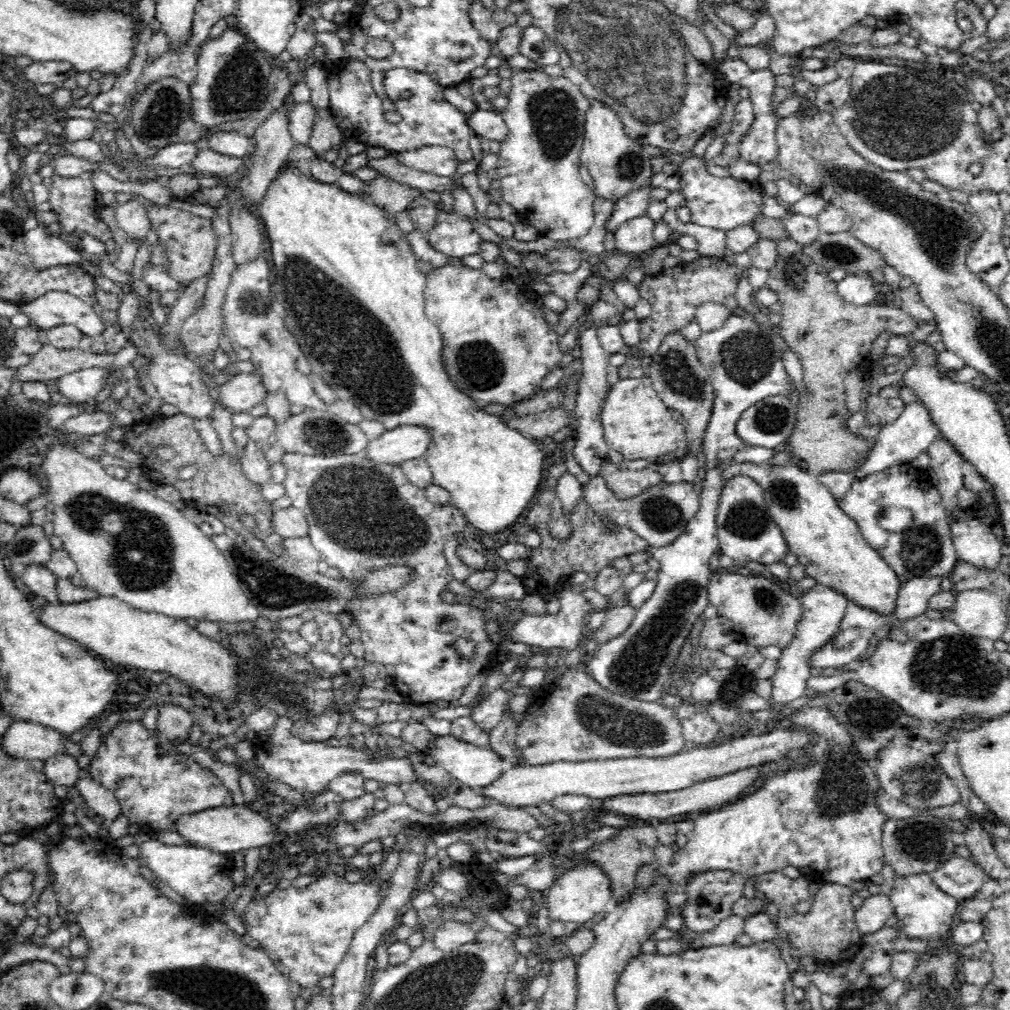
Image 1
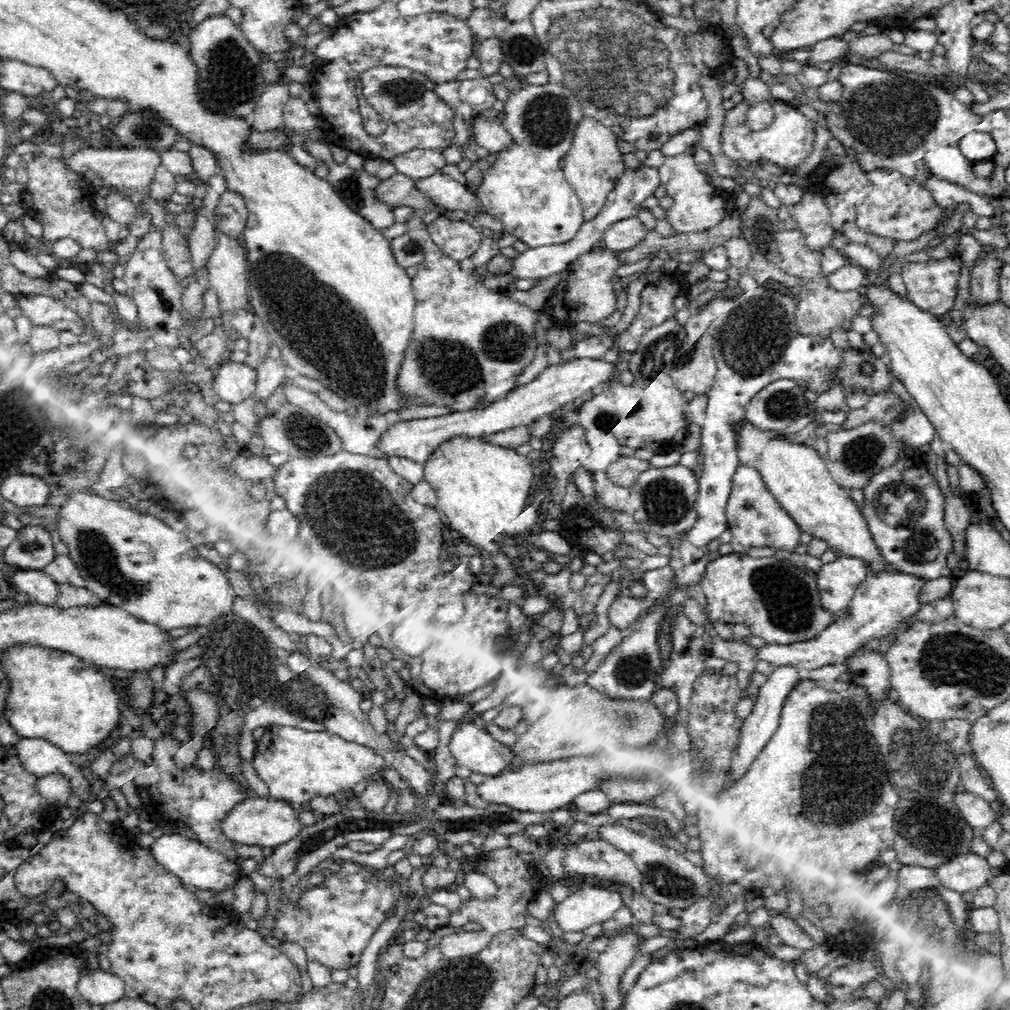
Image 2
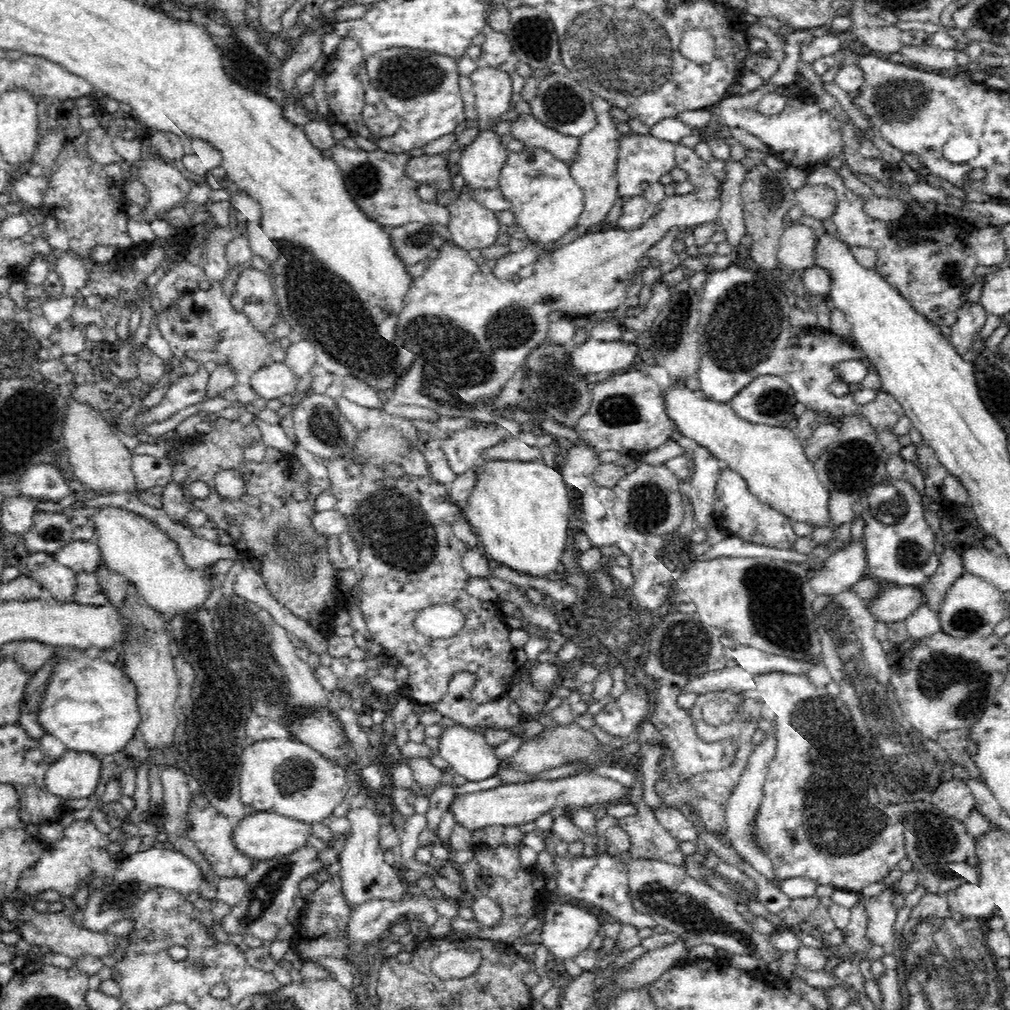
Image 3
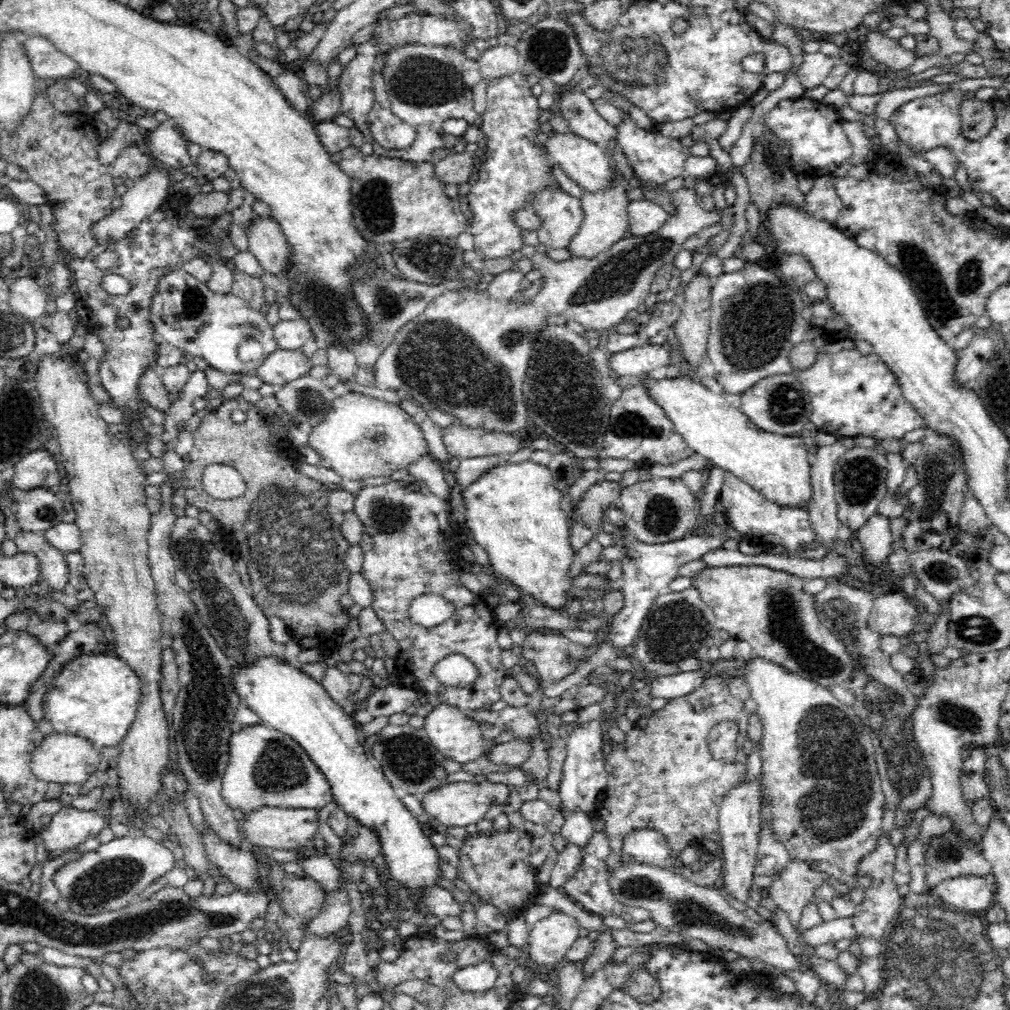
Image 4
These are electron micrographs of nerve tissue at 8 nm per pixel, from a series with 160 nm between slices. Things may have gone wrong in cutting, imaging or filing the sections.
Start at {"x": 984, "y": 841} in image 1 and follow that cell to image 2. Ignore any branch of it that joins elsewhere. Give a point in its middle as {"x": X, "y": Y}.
{"x": 976, "y": 809}

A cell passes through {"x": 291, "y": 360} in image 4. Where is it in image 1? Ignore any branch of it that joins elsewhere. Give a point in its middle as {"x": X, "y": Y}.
{"x": 245, "y": 391}

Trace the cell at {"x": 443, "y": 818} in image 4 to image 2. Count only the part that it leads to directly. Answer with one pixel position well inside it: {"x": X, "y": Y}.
{"x": 537, "y": 787}

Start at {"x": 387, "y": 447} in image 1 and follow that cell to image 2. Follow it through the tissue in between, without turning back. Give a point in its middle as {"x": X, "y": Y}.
{"x": 416, "y": 439}

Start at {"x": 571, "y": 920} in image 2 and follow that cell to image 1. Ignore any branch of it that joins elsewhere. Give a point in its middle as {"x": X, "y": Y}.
{"x": 577, "y": 895}

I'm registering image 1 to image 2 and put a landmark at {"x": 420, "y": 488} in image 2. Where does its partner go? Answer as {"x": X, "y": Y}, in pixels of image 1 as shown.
{"x": 437, "y": 484}

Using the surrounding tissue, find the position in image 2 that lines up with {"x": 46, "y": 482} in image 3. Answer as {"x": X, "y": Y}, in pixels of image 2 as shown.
{"x": 32, "y": 485}

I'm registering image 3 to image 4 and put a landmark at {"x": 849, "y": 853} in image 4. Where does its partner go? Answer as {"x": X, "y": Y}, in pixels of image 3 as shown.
{"x": 859, "y": 863}

